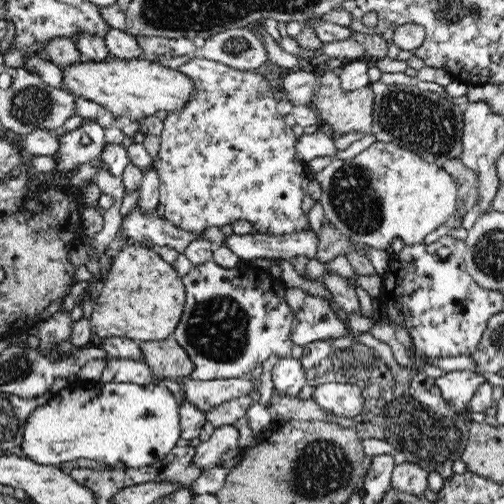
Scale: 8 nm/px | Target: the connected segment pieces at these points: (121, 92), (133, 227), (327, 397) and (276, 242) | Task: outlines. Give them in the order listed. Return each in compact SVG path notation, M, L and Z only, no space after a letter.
M110 56L110 58L102 61L76 62L62 67L61 74L64 87L76 97L101 105L112 112L114 117L128 117L133 118L134 121L150 116L150 114L156 115L158 110L164 110L164 112L180 110L181 107L185 106L185 103L189 102L190 98L196 97L193 83L178 69L171 70L162 64L143 58L118 59Z
M140 204L134 206L129 214L126 214L122 218L121 225L115 233L115 238L125 240L125 244L128 240L132 240L132 244L138 244L140 246L167 246L173 248L178 254L185 254L186 247L194 241L200 239L207 239L204 237L203 232L192 232L191 230L182 230L178 226L174 226L165 216L159 216L154 213L144 213L140 209Z
M326 382L314 387L313 399L326 412L338 416L358 416L364 408L364 396L354 383Z
M308 228L306 231L287 235L232 233L226 236L223 245L232 250L238 258L253 261L257 258L290 260L297 256L316 259L318 243L318 233Z

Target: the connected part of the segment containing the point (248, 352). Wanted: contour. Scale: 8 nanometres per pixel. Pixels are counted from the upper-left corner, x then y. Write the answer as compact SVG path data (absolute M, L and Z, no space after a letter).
M213 260L194 265L188 274L181 278L186 289L186 300L183 306L180 324L173 332L173 338L192 359L192 372L188 374L194 380L214 380L236 378L247 375L252 369L272 356L288 357L292 352L292 323L295 313L287 303L287 287L280 279L273 278L267 267L258 266L256 280L246 276L237 267L224 268Z

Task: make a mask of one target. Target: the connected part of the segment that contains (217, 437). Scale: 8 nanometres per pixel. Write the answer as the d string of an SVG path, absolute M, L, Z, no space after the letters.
M235 425L215 429L208 440L194 448L192 465L202 470L216 466L226 452L237 447L237 442L238 429Z

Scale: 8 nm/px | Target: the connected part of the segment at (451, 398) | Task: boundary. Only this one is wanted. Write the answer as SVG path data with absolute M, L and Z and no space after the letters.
M470 370L444 371L440 377L433 379L448 407L460 413L468 411L476 387L482 382L484 376Z

